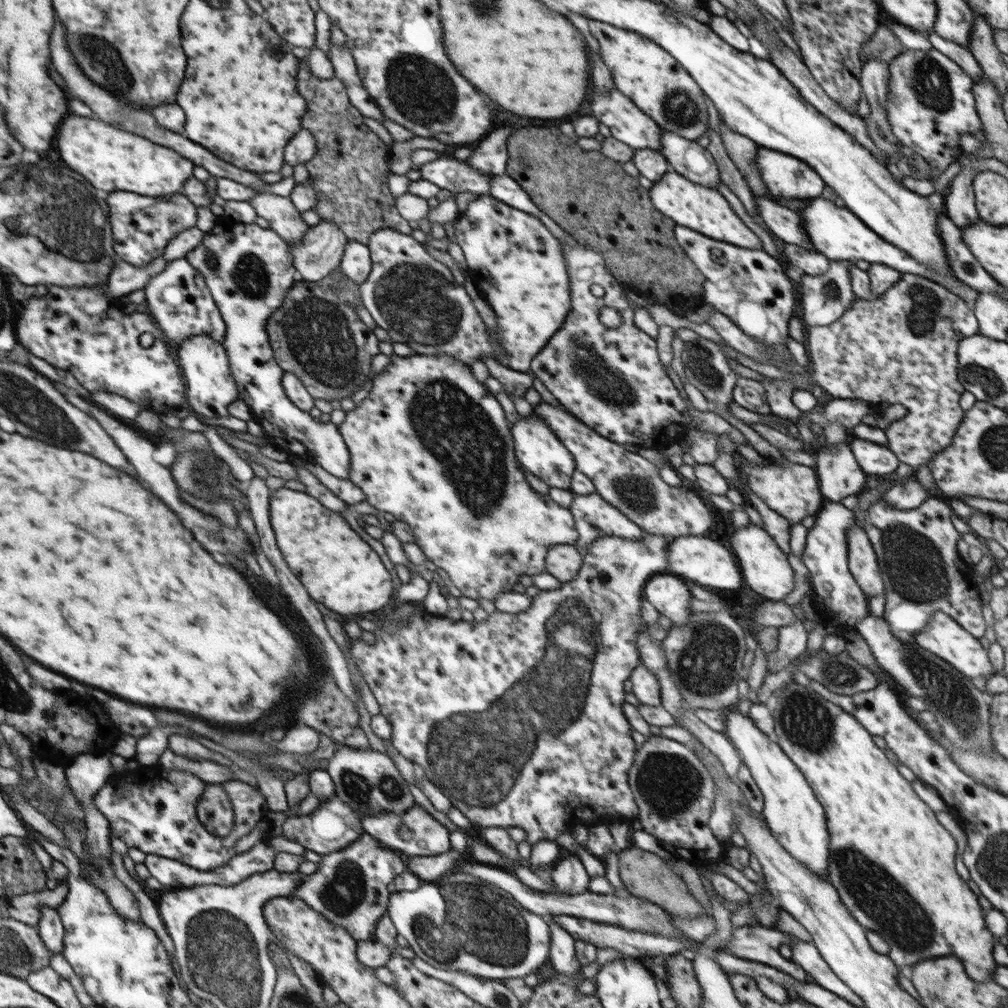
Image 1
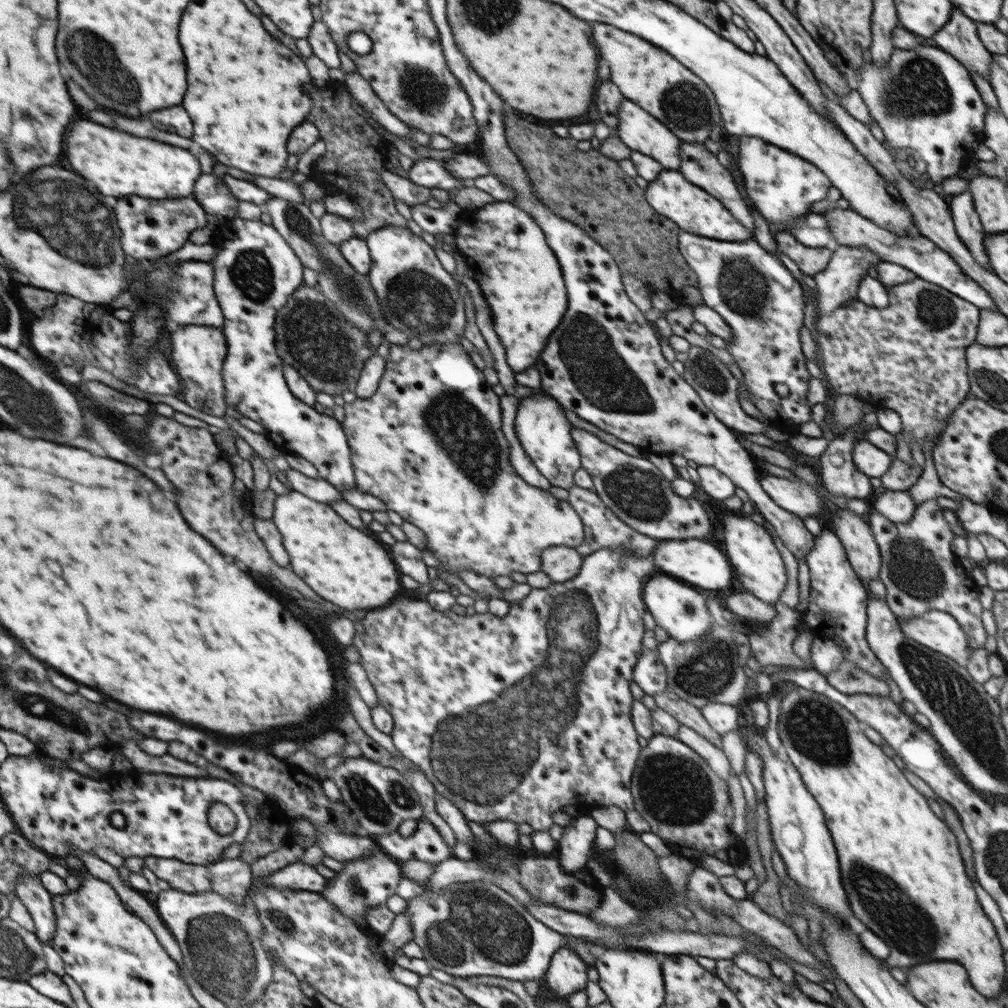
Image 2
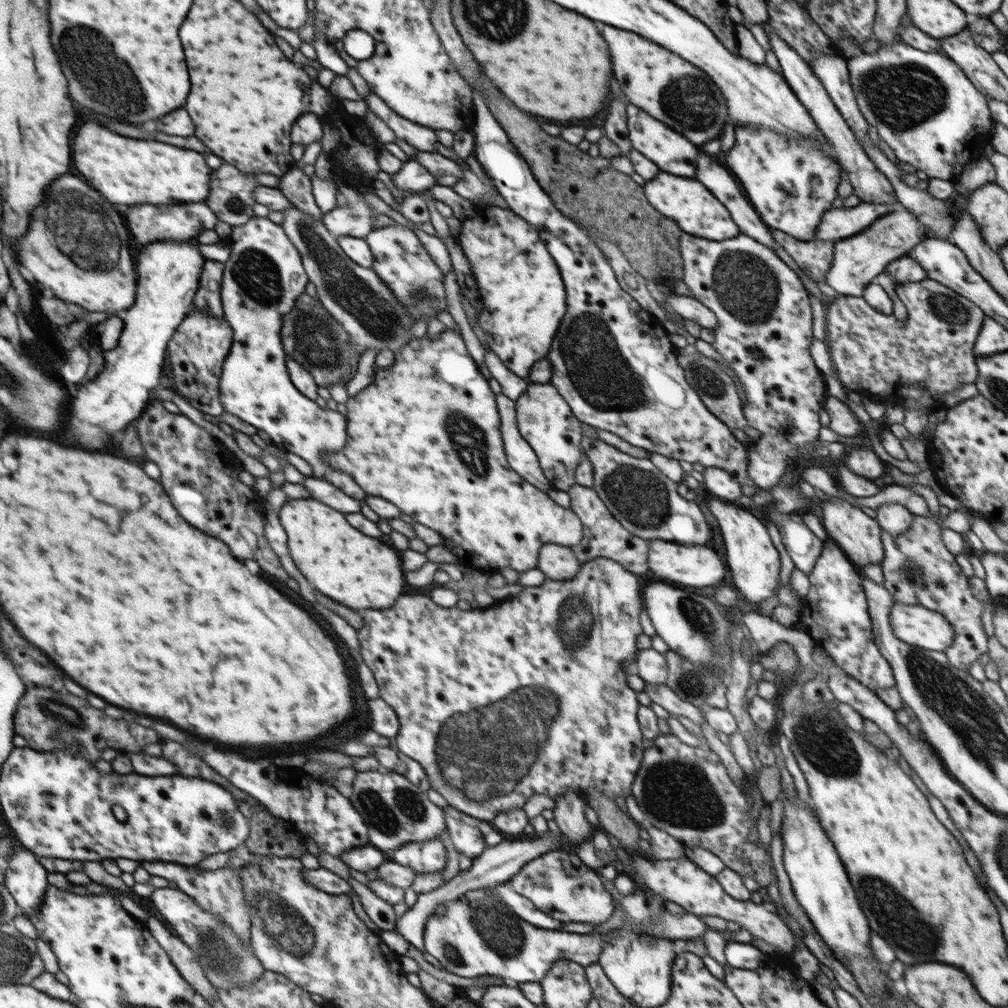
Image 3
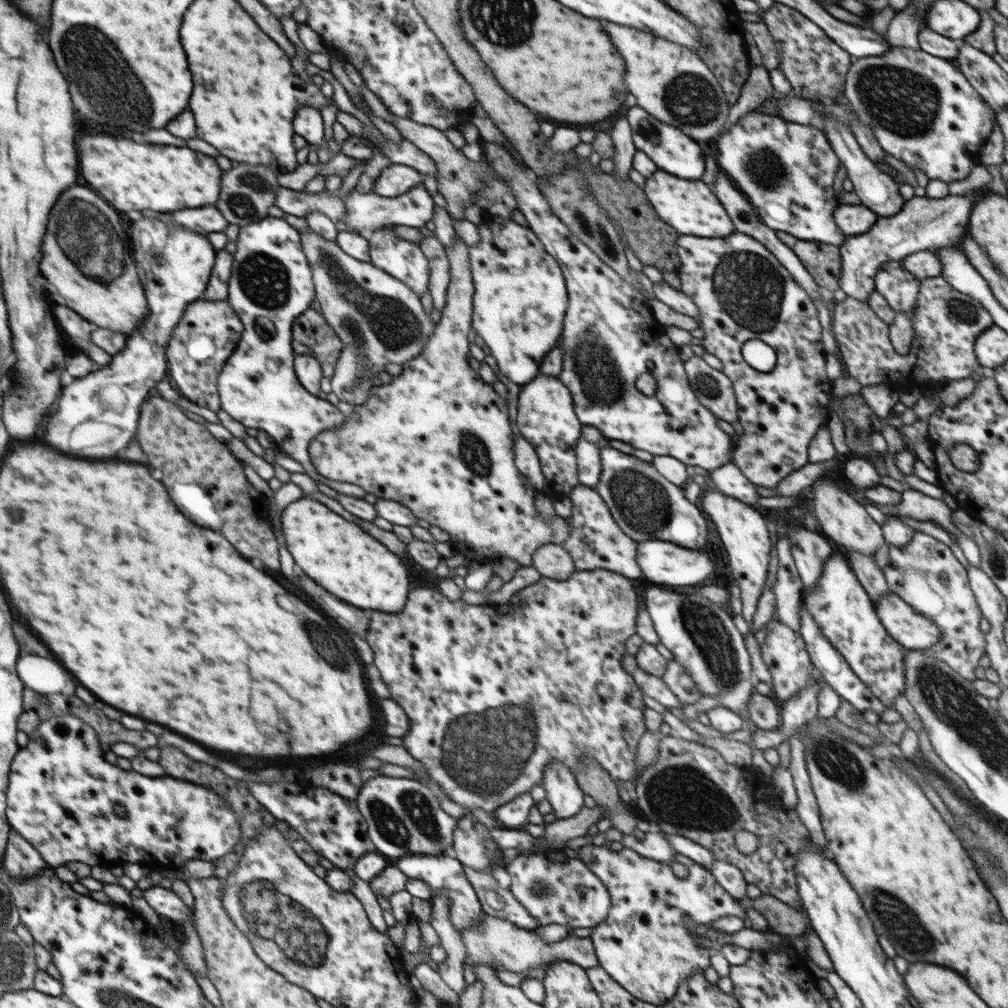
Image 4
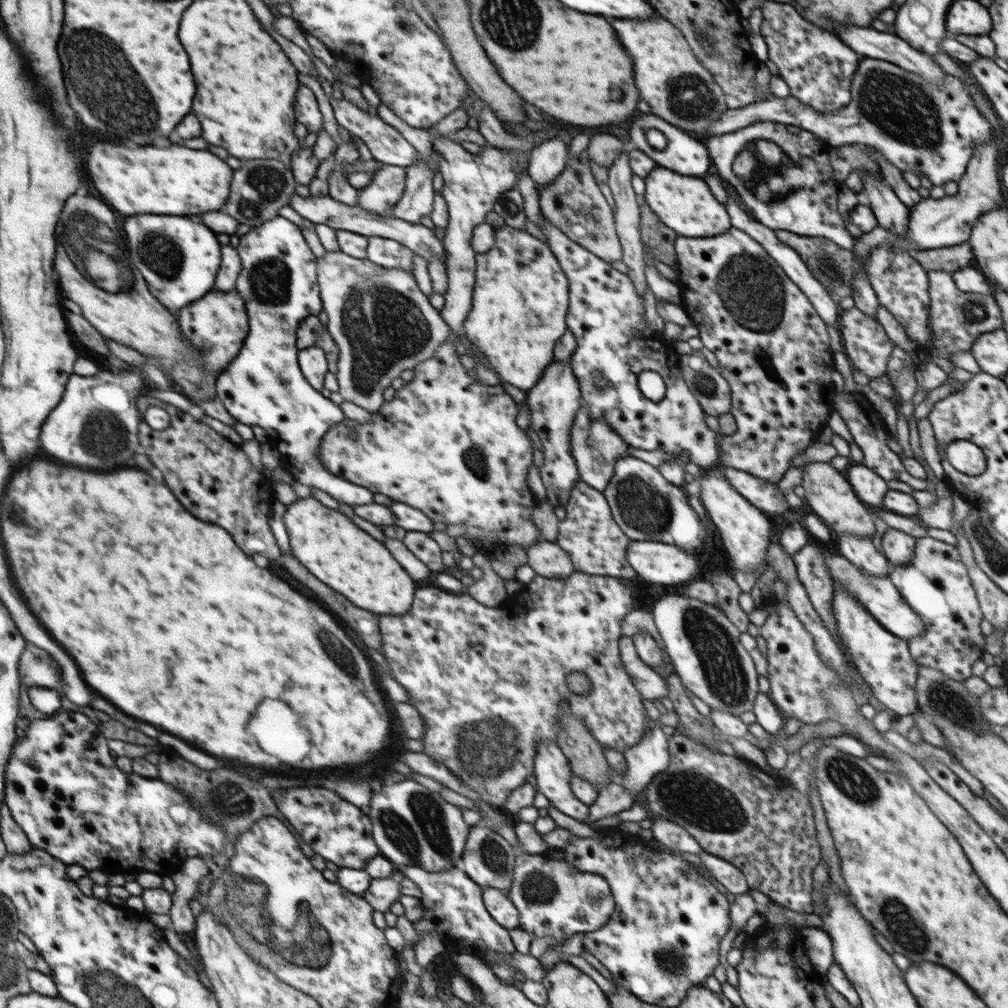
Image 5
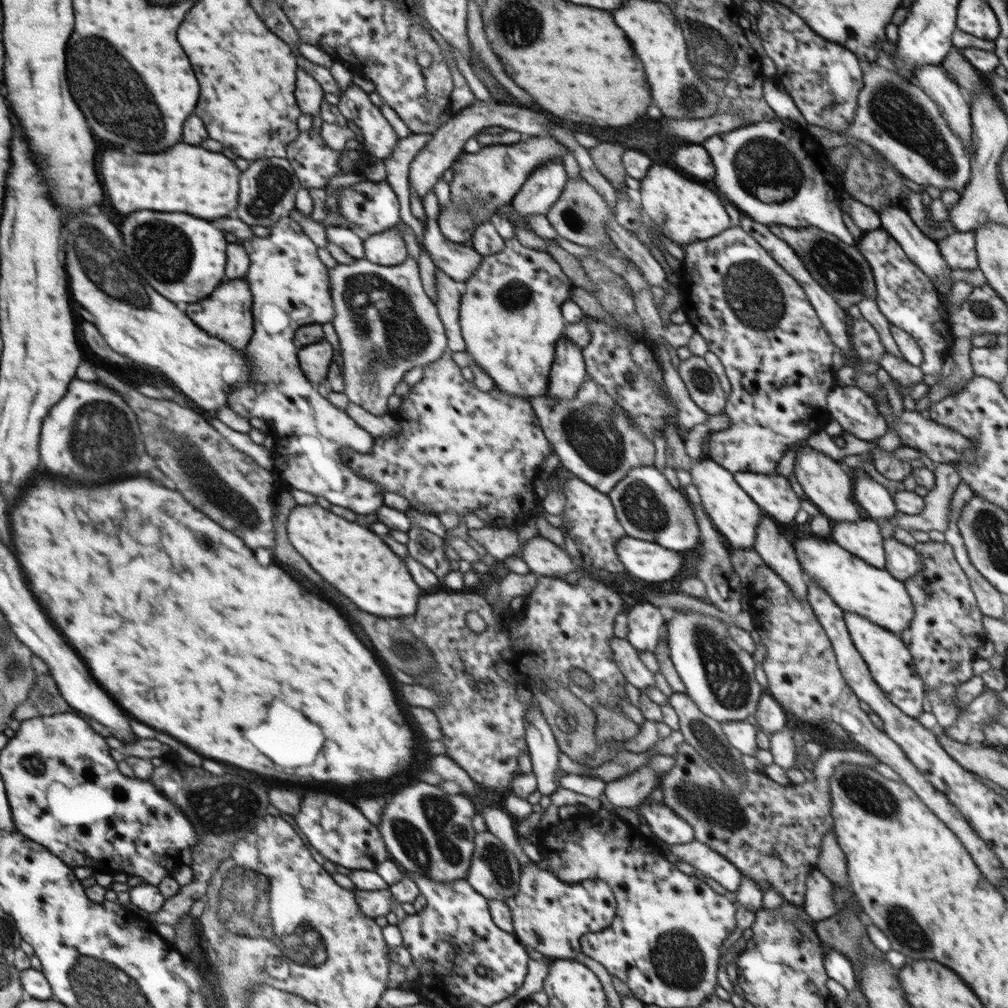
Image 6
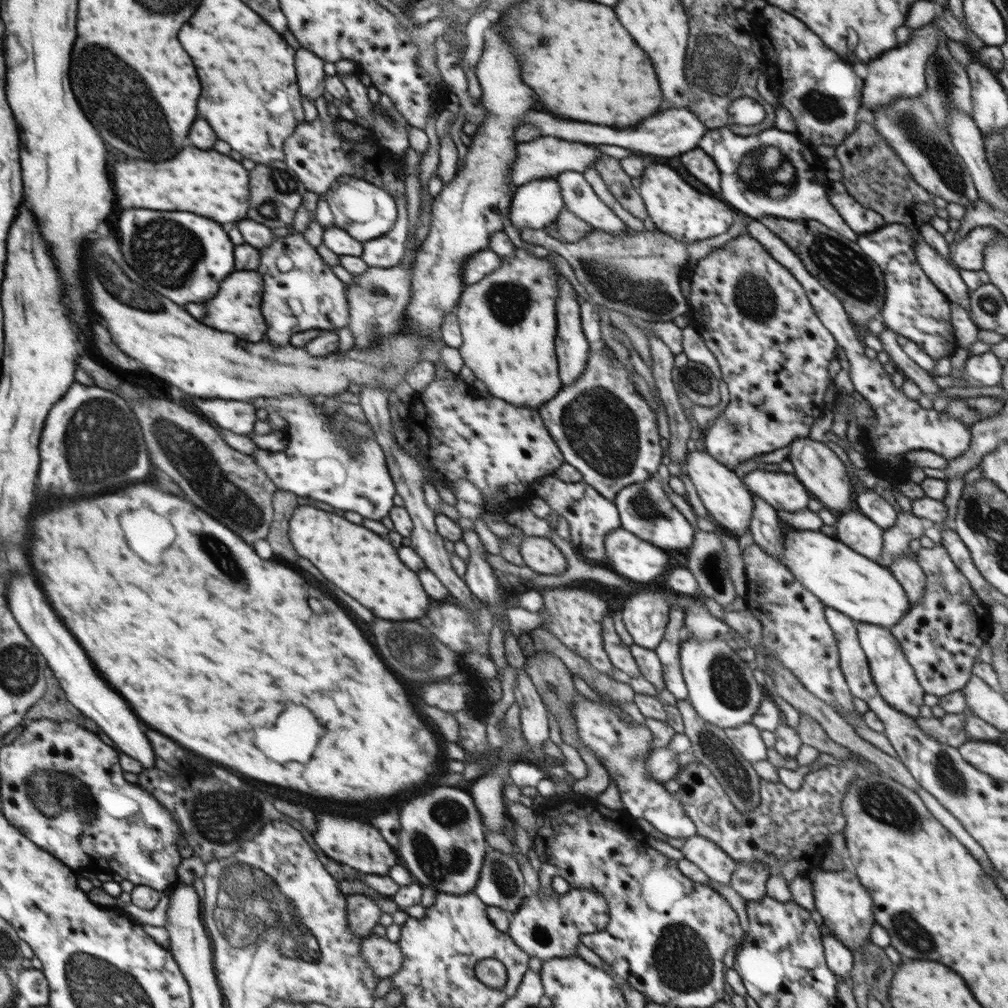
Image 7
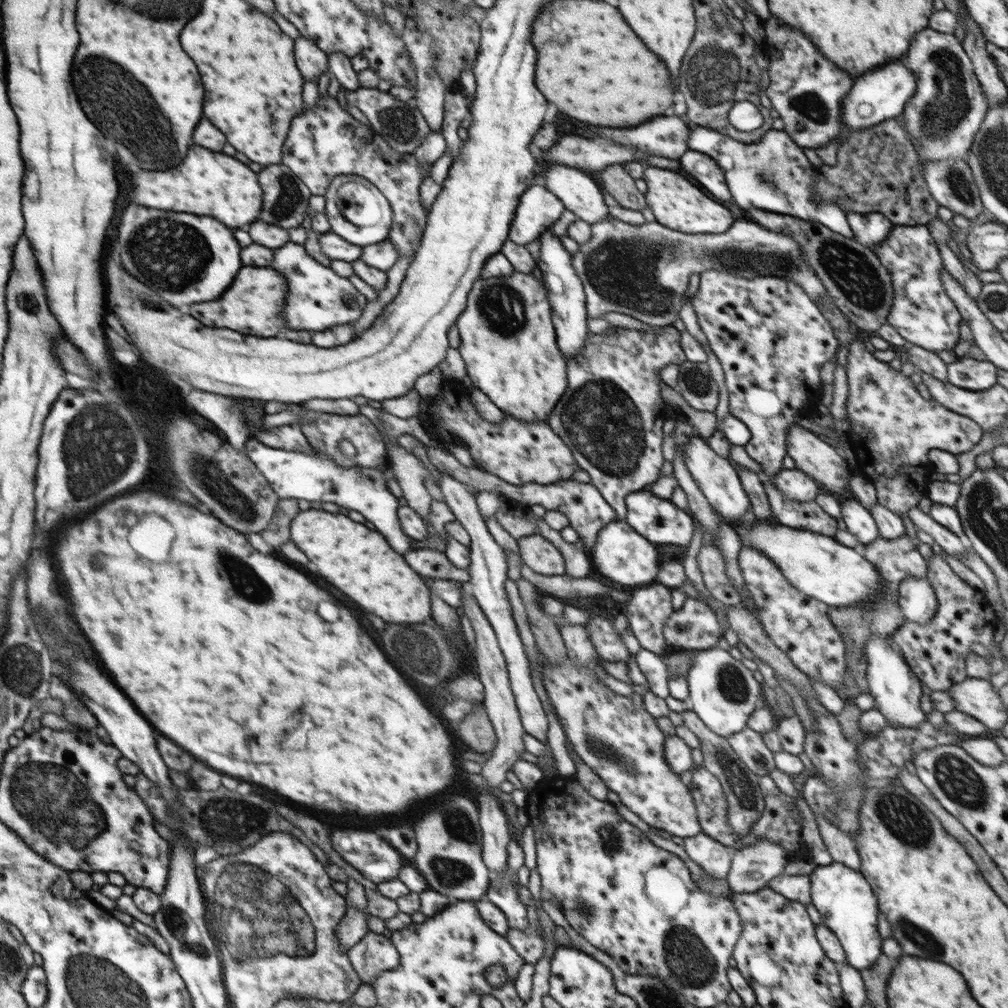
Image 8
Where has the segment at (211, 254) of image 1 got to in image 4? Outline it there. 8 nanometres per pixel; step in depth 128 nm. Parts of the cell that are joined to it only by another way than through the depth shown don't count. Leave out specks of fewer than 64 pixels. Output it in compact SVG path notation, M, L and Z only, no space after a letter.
M266 216L260 221L245 224L240 227L237 238L236 252L233 254L231 280L228 285L227 300L232 305L232 310L240 316L244 324L243 336L230 358L224 363L222 374L218 376L218 394L222 400L222 410L227 412L242 423L245 427L262 429L266 431L276 443L276 447L286 452L290 458L300 462L304 473L316 482L322 482L336 492L356 496L362 499L366 494L359 486L336 482L322 476L312 464L309 455L309 445L314 438L322 432L340 428L346 421L346 415L340 409L319 397L310 394L298 380L294 370L295 353L292 349L292 323L302 312L311 306L315 299L315 288L312 280L313 274L308 264L308 258L302 250L300 232L292 227L283 218Z

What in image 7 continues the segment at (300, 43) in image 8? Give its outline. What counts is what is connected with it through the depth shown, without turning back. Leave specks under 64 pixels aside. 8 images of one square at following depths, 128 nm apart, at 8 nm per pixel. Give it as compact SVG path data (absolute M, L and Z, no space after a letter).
M306 48L296 49L295 72L301 97L315 102L320 96L324 96L325 71L323 60L319 56Z

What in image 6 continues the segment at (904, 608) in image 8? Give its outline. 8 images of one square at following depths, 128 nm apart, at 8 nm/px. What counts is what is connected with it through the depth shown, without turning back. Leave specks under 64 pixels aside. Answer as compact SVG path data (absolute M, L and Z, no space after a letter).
M886 534L883 540L886 571L897 580L905 582L910 576L919 572L922 564L919 555L912 546L902 544L894 536Z

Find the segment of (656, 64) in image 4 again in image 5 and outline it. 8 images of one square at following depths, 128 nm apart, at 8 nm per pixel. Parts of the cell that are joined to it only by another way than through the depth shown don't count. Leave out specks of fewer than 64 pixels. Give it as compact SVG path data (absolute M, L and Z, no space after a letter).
M656 16L652 22L612 20L618 42L632 56L634 82L656 116L680 126L682 130L704 134L727 112L721 86L694 55L685 35L666 18Z

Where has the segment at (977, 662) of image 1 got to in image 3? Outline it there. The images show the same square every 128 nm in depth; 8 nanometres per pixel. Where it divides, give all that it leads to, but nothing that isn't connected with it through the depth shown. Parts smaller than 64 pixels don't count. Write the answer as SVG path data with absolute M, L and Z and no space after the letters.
M894 602L890 619L894 635L914 648L945 653L954 642L950 622L922 606Z

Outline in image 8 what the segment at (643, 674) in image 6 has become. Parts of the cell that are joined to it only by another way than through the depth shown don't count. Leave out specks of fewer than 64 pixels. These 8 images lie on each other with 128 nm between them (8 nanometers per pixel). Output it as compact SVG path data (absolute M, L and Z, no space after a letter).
M592 617L587 624L587 631L599 658L607 664L628 663L632 654L614 631L612 622L602 617Z

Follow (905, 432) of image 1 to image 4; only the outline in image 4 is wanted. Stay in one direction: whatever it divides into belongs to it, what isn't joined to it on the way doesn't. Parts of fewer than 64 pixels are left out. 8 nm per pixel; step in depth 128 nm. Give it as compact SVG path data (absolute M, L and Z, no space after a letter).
M941 275L920 280L920 291L916 295L916 307L914 307L914 338L911 350L906 355L896 353L889 340L889 326L864 301L856 300L851 296L845 300L837 301L834 306L834 320L832 321L831 333L838 343L838 358L843 363L844 373L854 378L864 386L876 386L876 384L889 384L895 377L906 377L916 385L927 385L928 389L934 389L943 383L975 378L978 359L975 355L975 341L980 333L994 325L994 320L984 306L967 294L954 290Z

